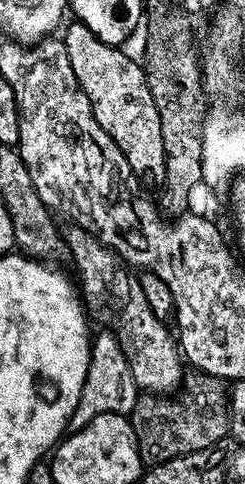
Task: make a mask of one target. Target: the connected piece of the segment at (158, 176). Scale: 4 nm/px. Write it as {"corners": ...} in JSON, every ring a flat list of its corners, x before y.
{"corners":[[73,21,66,29,63,42,71,67,75,69,75,77,91,101,95,121,99,121,123,151,135,177,145,185,164,183,167,165,163,161,163,132,159,130,159,109,153,104,144,66,124,55,120,46,99,41,95,33,79,21]]}

